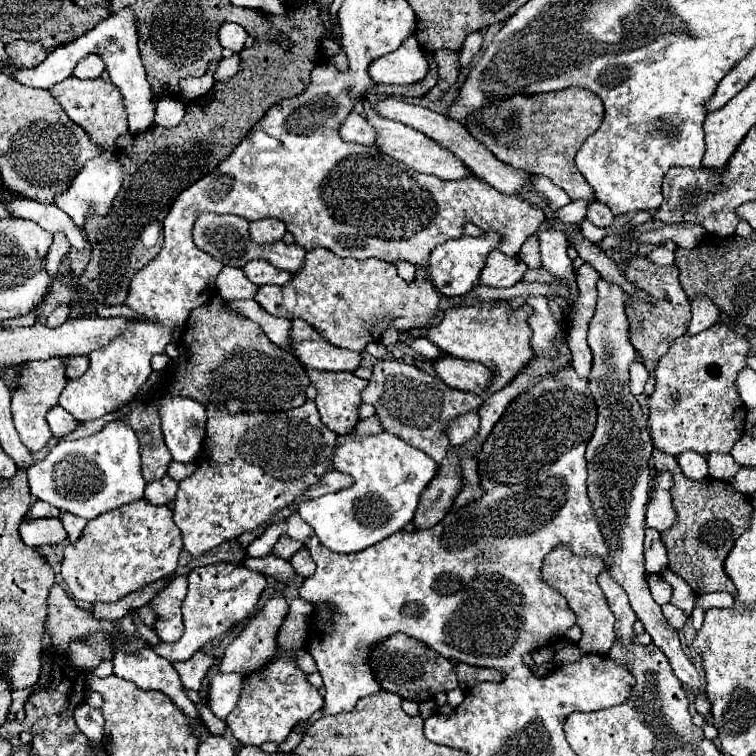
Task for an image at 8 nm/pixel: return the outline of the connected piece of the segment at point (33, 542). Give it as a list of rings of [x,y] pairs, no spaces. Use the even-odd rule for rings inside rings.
[[[40,518],[40,520],[28,520],[20,524],[20,538],[26,546],[54,546],[60,542],[66,542],[68,536],[64,532],[64,526],[60,524],[60,518]]]

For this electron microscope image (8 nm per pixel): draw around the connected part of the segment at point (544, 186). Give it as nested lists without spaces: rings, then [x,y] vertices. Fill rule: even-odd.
[[[532,176],[532,184],[536,184],[536,192],[540,192],[540,196],[546,200],[548,206],[552,208],[562,208],[571,200],[567,194],[558,186],[554,186],[548,178],[544,176]]]

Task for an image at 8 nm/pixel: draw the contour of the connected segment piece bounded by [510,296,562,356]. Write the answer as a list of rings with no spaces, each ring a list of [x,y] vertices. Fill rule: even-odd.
[[[518,296],[510,300],[512,308],[518,308],[522,304],[528,304],[534,308],[534,314],[528,318],[530,326],[532,326],[532,348],[536,350],[536,356],[554,356],[554,346],[552,340],[556,336],[562,336],[562,328],[560,324],[556,324],[556,320],[552,318],[552,312],[546,304],[546,300],[542,296]]]

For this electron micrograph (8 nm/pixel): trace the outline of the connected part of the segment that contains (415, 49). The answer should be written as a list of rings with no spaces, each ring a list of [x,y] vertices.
[[[410,36],[396,52],[374,60],[368,68],[376,84],[414,84],[428,72],[424,52],[414,36]]]

